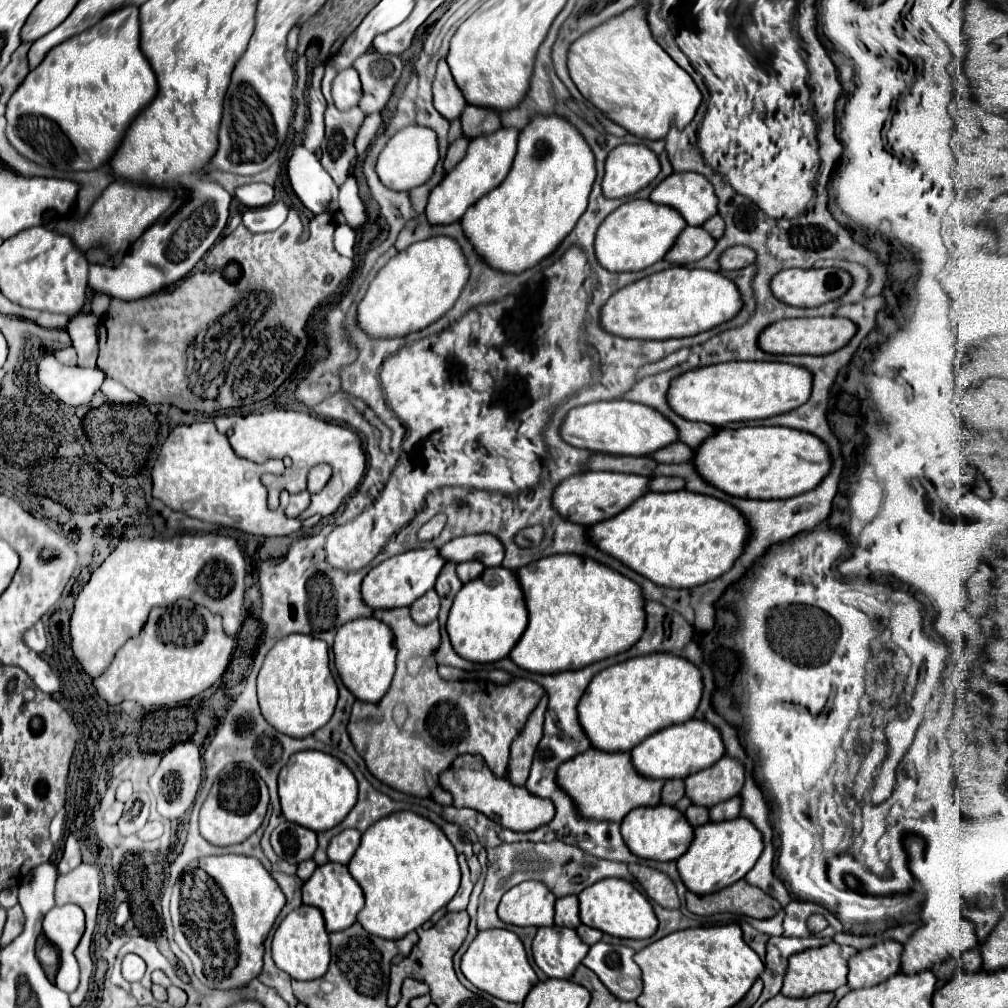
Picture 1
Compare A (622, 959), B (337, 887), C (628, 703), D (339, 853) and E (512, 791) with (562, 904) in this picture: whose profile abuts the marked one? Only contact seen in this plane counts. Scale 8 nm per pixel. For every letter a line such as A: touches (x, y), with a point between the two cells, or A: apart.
A: apart
B: apart
C: apart
D: apart
E: apart

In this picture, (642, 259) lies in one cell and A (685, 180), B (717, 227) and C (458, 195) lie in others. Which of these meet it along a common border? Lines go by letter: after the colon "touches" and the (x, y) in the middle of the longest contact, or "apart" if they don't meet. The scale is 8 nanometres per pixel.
A: touches (670, 207)
B: apart
C: apart

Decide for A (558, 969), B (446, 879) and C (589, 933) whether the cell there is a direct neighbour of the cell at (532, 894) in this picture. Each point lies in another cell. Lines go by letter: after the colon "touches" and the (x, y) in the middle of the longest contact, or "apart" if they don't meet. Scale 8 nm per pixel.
A: touches (545, 926)
B: apart
C: apart

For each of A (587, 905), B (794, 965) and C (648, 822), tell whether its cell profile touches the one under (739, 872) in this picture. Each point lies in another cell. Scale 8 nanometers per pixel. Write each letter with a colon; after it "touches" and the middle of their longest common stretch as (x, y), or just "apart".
A: apart
B: apart
C: touches (688, 847)

